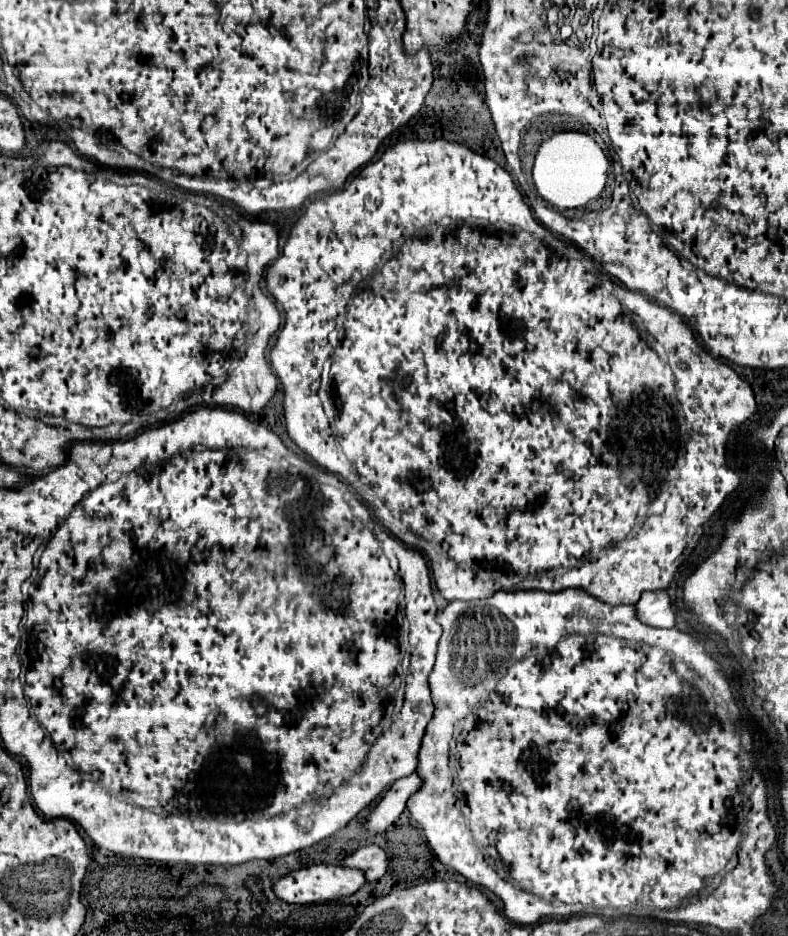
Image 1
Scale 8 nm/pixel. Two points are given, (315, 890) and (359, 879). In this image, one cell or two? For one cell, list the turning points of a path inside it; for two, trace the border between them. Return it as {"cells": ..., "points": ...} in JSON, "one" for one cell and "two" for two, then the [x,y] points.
{"cells":"one","points":[[337,882]]}

